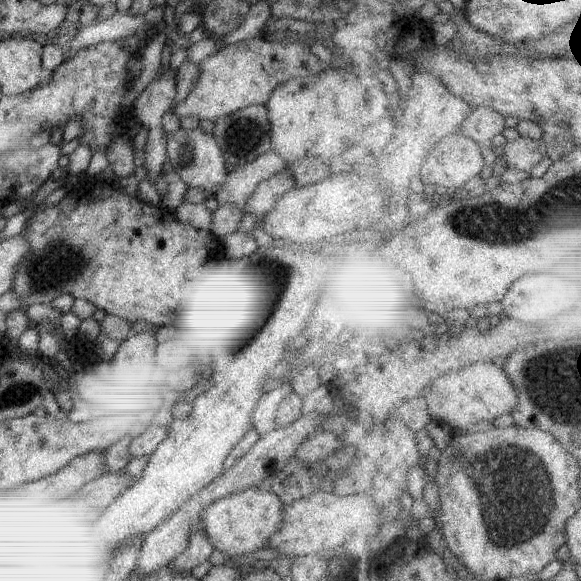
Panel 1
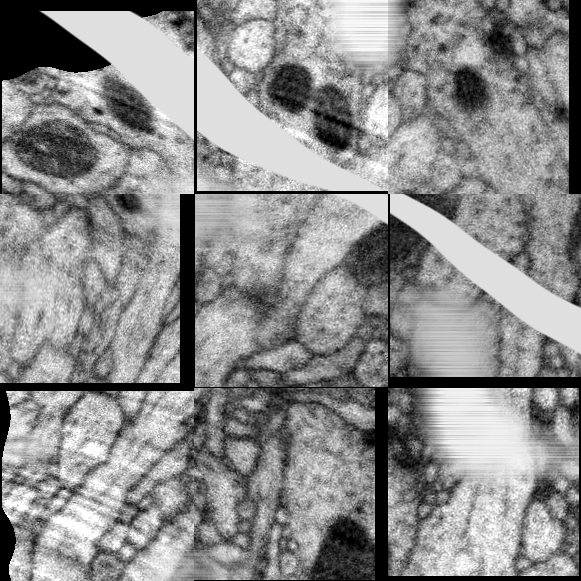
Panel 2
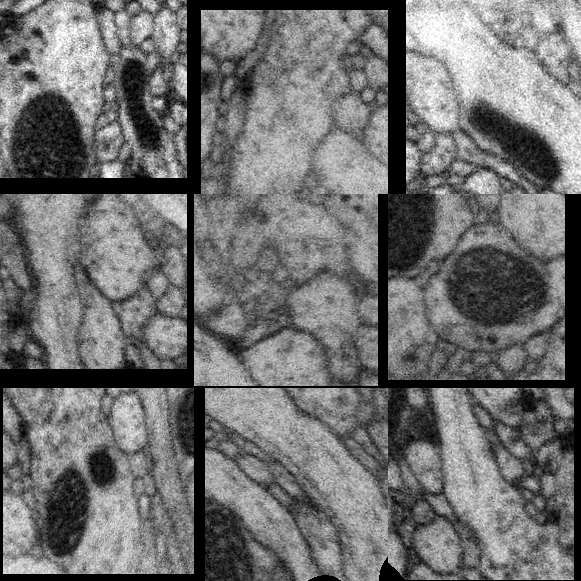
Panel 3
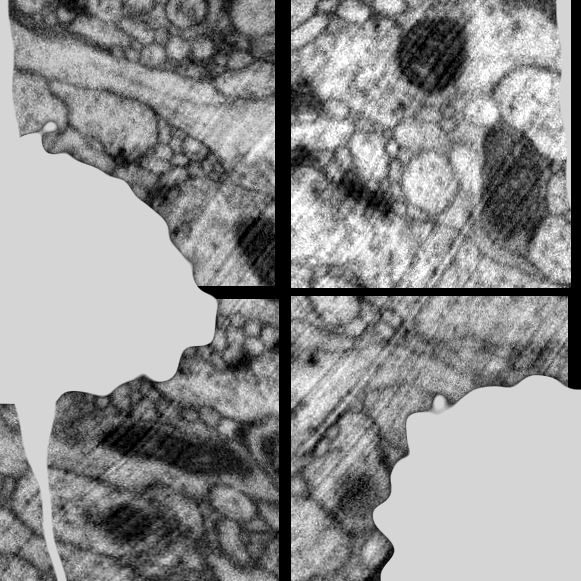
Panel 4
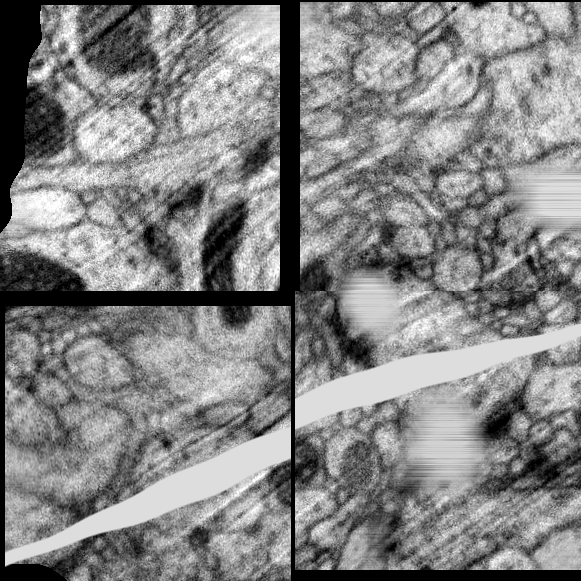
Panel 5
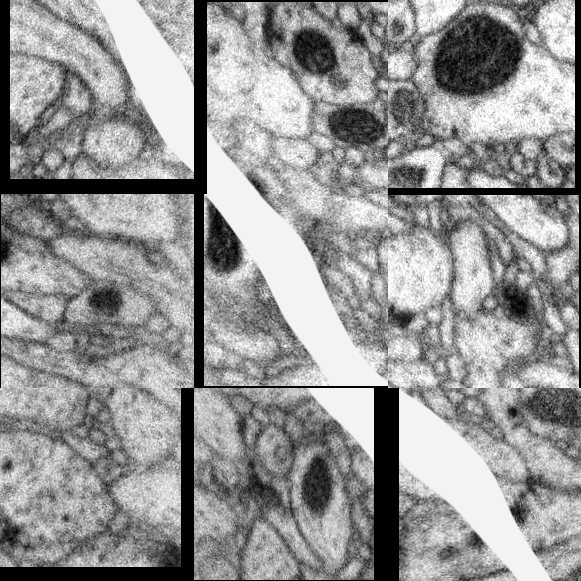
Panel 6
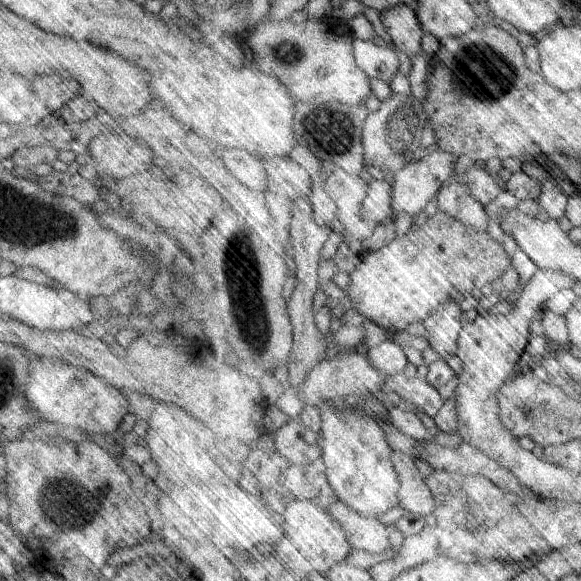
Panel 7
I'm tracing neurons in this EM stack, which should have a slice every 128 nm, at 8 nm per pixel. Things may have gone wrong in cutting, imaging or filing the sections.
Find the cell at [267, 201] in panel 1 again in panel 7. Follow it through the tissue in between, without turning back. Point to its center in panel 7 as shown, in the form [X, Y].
[287, 178]

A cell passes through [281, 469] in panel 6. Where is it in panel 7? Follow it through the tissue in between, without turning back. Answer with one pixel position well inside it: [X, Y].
[294, 441]

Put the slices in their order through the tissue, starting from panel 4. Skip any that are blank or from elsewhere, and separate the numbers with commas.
4, 2, 3, 1, 5, 7, 6

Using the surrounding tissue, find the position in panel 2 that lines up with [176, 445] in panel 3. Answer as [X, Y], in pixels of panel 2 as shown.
[168, 126]

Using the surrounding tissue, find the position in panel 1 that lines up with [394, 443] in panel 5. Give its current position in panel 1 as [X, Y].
[152, 172]

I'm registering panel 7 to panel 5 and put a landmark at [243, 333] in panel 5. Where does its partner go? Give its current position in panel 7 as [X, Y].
[252, 256]

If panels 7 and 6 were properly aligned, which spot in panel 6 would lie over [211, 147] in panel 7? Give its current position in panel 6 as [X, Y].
[238, 131]

